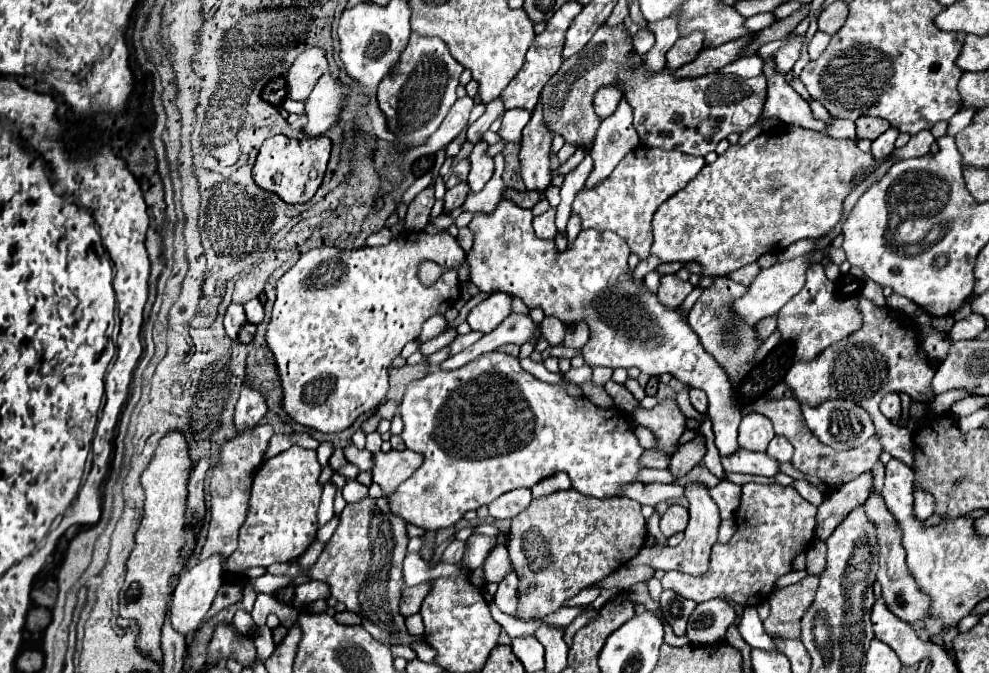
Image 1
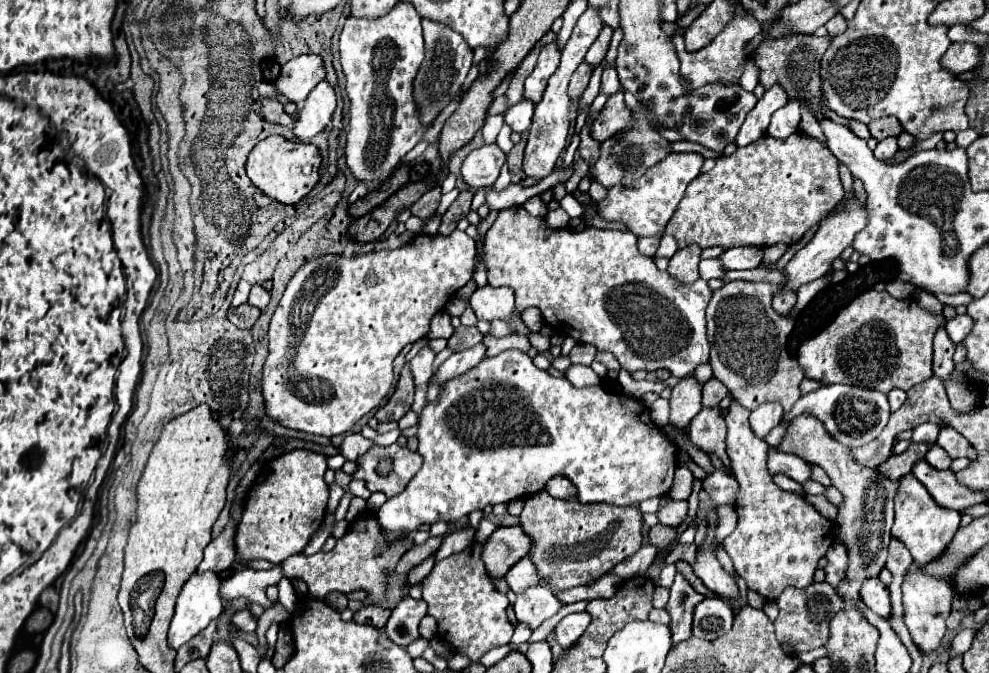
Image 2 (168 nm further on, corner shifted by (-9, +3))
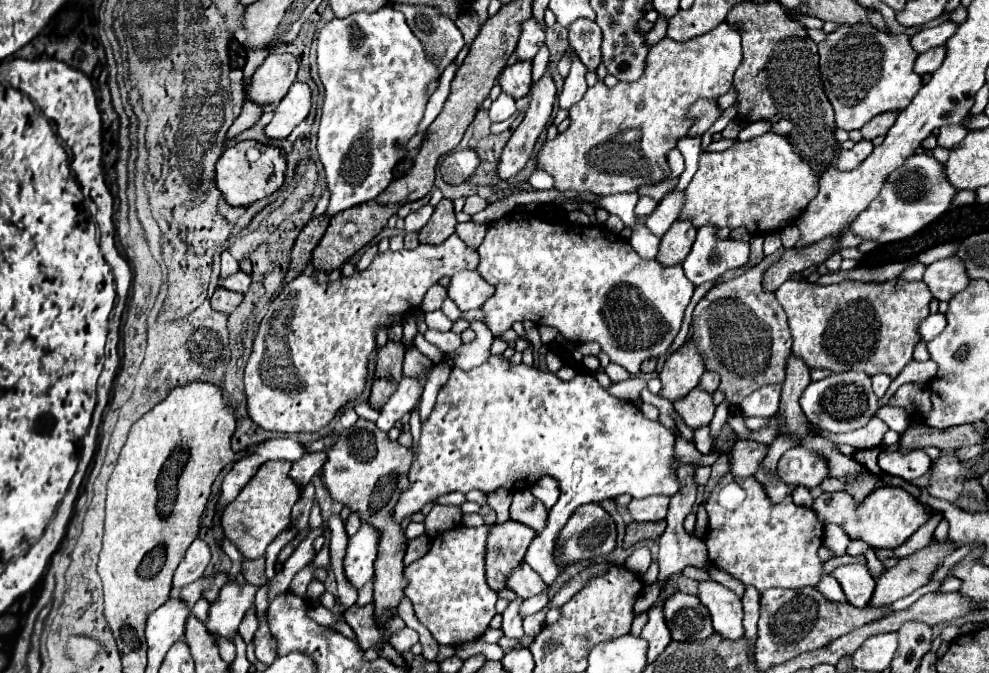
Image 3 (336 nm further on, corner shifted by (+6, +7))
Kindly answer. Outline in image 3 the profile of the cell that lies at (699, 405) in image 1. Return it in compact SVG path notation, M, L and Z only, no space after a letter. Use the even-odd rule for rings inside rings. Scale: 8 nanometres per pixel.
M704 372L700 380L700 388L704 388L706 392L716 392L718 384L720 384L720 378L716 376L716 372Z

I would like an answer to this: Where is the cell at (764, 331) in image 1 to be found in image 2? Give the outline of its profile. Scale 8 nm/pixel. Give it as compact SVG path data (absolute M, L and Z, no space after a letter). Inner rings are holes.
M779 292L773 296L773 308L779 314L789 314L795 306L795 292Z

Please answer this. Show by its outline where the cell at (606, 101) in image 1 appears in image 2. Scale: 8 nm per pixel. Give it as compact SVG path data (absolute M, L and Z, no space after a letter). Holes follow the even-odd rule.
M605 68L603 70L603 78L601 78L601 94L605 96L613 96L621 90L621 84L619 84L619 78L617 78L617 72L615 68Z

